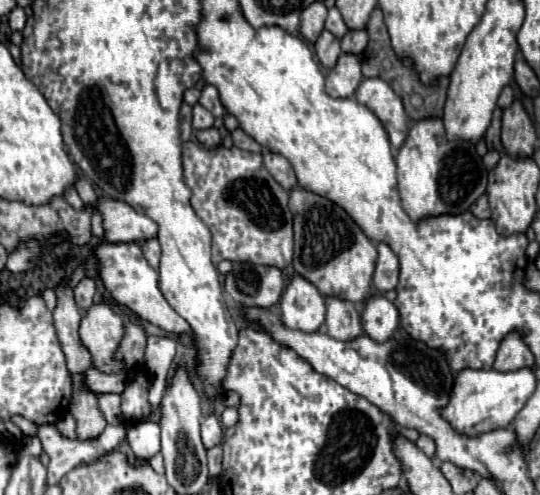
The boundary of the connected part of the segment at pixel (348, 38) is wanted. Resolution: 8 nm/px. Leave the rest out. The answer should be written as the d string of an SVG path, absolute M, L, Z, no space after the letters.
M349 30L349 32L341 38L341 48L343 48L343 52L361 56L363 50L367 48L367 42L369 42L367 30Z

